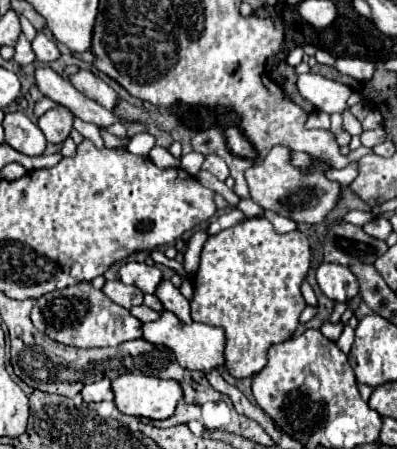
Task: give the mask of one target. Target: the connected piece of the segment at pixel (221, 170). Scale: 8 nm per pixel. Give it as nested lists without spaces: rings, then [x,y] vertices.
[[[215,154],[205,156],[203,170],[209,170],[209,172],[211,172],[211,174],[215,174],[221,182],[225,182],[225,178],[229,176],[229,168],[227,168],[227,164],[225,164],[219,156],[215,156]]]

